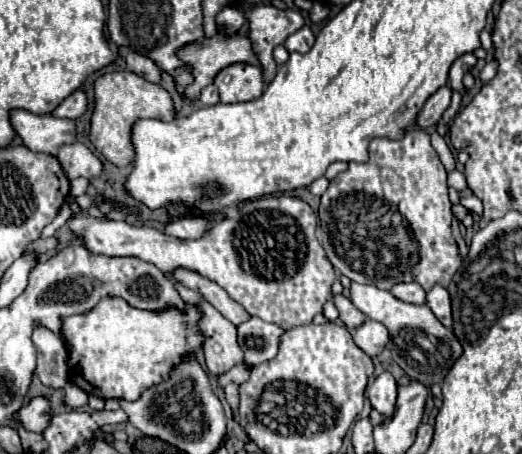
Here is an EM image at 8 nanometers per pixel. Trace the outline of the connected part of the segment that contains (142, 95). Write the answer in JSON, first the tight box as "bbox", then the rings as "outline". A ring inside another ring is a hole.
{"bbox":[90,72,176,166],"outline":[[[110,72],[100,76],[94,84],[94,94],[96,106],[92,114],[90,140],[96,146],[96,150],[116,166],[128,166],[136,156],[132,144],[132,128],[138,120],[158,118],[162,122],[172,122],[176,118],[170,94],[162,86],[146,82],[134,72]]]}

